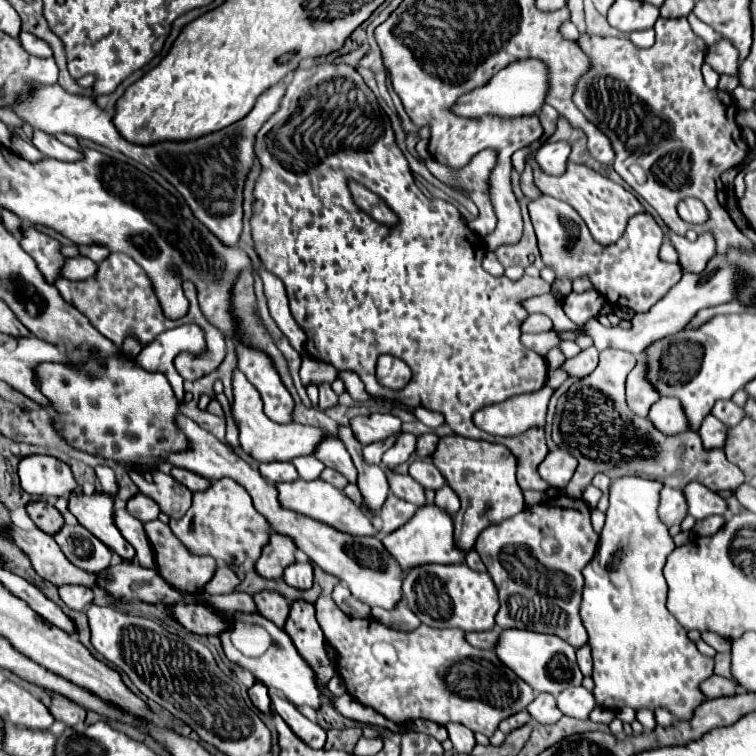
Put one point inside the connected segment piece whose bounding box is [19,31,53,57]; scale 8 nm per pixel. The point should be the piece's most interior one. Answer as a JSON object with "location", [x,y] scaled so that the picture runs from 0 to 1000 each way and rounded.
{"location":[41,58]}

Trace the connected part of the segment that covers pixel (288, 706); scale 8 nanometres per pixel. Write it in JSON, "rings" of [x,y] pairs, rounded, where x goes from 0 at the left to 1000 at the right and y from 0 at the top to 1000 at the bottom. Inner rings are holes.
{"rings":[[[358,914],[358,930],[361,930],[364,940],[374,948],[374,954],[385,962],[385,967],[388,967],[398,980],[403,980],[411,991],[427,991],[427,988],[430,988],[430,967],[427,967],[419,956],[414,956],[414,954],[409,954],[406,948],[401,948],[401,946],[390,938],[390,933],[388,933],[385,927],[380,927],[377,922],[364,919],[364,917]]]}

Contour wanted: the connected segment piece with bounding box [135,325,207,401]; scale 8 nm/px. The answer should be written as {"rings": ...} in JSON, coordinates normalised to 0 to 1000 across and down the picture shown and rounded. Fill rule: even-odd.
{"rings":[[[245,430],[245,433],[218,438],[210,448],[200,451],[200,456],[194,456],[194,462],[189,462],[179,472],[179,478],[184,478],[184,483],[189,483],[192,488],[216,493],[226,504],[226,512],[231,515],[237,530],[242,530],[242,520],[245,520],[242,501],[239,496],[234,496],[229,475],[242,464],[255,470],[269,470],[271,462],[274,454],[271,454],[269,435],[263,430]]]}

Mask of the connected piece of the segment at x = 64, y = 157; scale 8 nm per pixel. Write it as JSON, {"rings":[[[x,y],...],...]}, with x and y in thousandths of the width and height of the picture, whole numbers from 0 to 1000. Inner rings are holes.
{"rings":[[[46,173],[41,187],[44,187],[44,192],[46,192],[60,208],[70,208],[70,210],[78,210],[78,213],[102,213],[102,210],[110,208],[107,200],[99,200],[99,197],[86,194],[86,192],[78,189],[70,179],[57,176],[57,173]]]}

